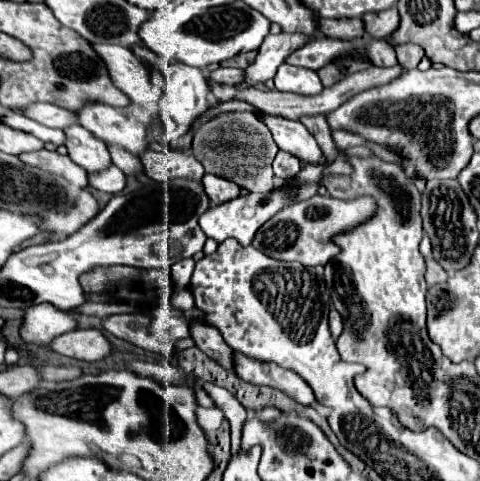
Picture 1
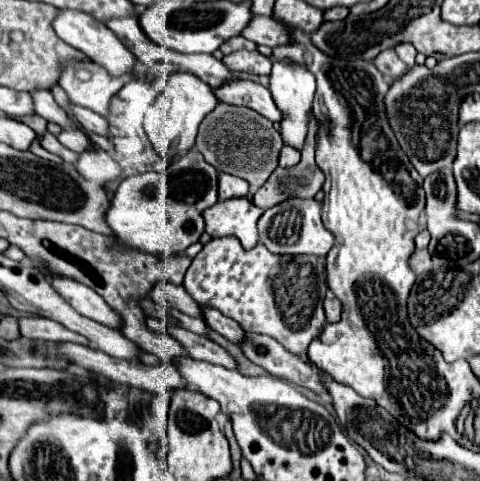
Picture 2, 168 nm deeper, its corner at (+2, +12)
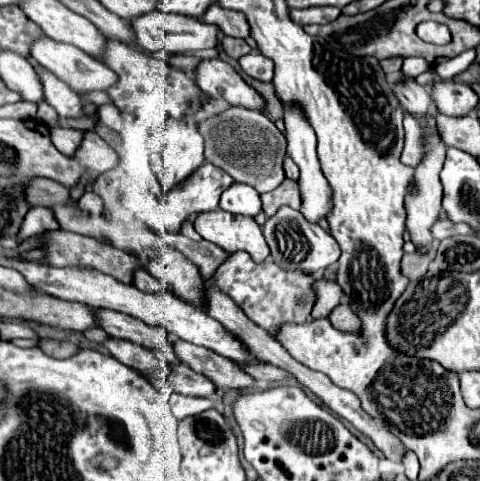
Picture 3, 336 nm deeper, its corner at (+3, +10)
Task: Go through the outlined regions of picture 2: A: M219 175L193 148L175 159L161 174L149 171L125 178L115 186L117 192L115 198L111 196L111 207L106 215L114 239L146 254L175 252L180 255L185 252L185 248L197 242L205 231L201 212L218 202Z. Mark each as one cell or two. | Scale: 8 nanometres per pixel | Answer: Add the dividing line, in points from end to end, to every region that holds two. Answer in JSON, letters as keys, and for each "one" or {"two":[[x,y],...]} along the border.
{"A":"one"}

